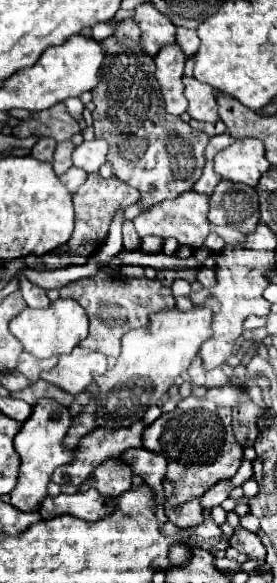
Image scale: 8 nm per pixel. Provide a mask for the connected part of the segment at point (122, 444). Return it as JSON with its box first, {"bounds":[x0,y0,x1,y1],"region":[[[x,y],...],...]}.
{"bounds":[63,422,143,480],"region":[[[135,422],[133,426],[119,430],[95,428],[93,434],[87,434],[87,438],[79,442],[75,448],[75,462],[71,462],[71,466],[65,466],[63,472],[69,478],[85,480],[91,470],[95,470],[105,460],[119,458],[129,448],[139,448],[143,428],[143,422]]]}

